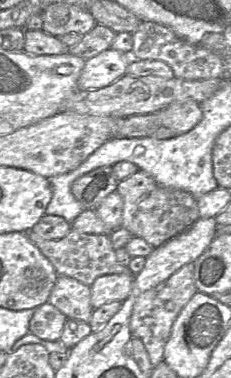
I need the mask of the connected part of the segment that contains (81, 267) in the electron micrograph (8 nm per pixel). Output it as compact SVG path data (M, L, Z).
M75 229L60 240L46 240L32 230L27 232L29 239L48 258L58 275L70 277L91 286L100 276L110 274L130 274L127 266L121 265L116 258L110 234L86 234Z

